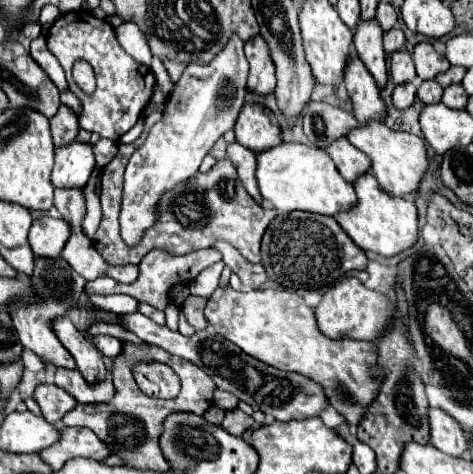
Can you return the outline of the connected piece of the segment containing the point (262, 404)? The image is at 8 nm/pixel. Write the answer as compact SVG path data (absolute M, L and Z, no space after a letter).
M139 312L125 314L123 326L129 332L137 334L143 342L155 344L155 346L167 350L169 354L185 358L185 360L193 362L195 366L203 368L209 374L209 378L217 384L219 390L231 392L239 400L247 402L253 410L261 410L263 414L271 416L273 420L287 422L287 420L295 420L295 418L311 418L311 416L319 416L321 410L327 408L327 398L319 384L307 380L301 374L283 372L283 370L271 368L267 364L261 364L259 360L253 360L243 350L239 350L235 344L231 344L229 340L225 340L223 336L219 336L215 332L209 334L209 330L199 330L193 336L183 336L179 332L169 330L167 326L155 324L153 320L149 320L147 316L143 316Z

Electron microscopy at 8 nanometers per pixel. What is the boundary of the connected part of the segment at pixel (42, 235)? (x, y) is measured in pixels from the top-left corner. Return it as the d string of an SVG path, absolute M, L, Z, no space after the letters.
M39 218L29 230L29 244L37 258L61 258L61 250L69 240L69 224L55 218Z

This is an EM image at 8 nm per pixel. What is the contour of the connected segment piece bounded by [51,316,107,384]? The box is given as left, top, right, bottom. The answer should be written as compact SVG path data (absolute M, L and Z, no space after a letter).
M57 316L53 318L53 332L59 338L59 342L63 342L63 346L69 350L69 354L75 358L83 378L91 384L95 382L103 382L103 378L107 378L107 368L103 364L103 356L101 352L91 344L91 340L87 340L69 320L69 316Z

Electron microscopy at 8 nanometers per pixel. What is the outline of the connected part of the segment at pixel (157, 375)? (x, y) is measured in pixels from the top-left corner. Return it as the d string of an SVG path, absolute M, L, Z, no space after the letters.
M139 364L135 368L135 380L139 388L157 398L175 398L179 394L179 378L169 366L163 364Z

